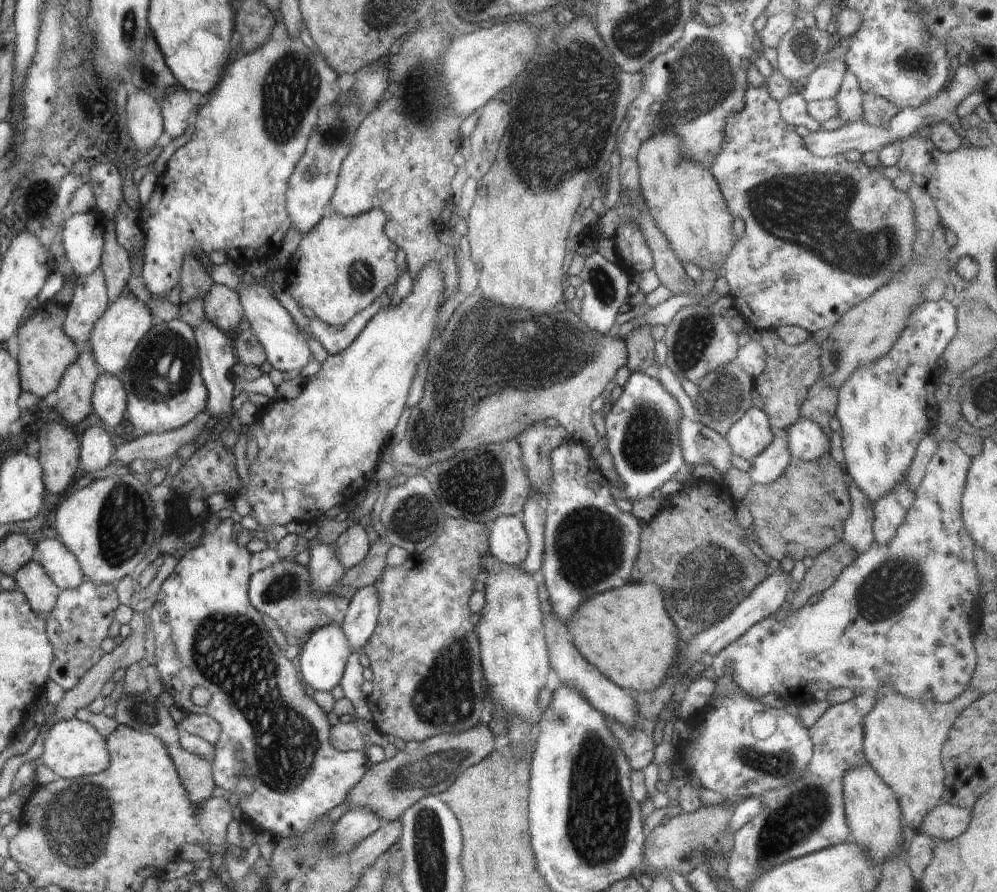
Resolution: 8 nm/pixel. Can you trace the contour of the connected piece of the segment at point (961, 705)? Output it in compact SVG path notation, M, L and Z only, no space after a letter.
M971 684L960 696L947 703L905 697L894 687L886 685L873 693L875 703L863 720L866 759L896 793L904 826L917 832L922 828L925 816L941 803L945 791L941 748L948 738L948 731L960 713L980 694Z

